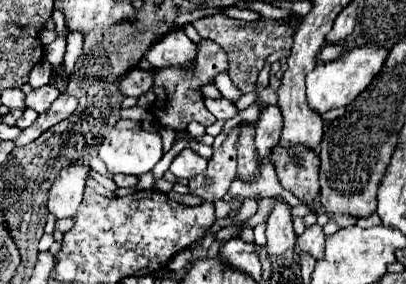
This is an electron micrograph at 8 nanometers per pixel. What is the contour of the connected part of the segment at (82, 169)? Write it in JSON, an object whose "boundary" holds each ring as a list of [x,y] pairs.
{"boundary":[[[83,162],[71,164],[59,172],[49,192],[49,212],[55,218],[69,218],[77,214],[83,198],[85,180],[89,176],[89,166]]]}

